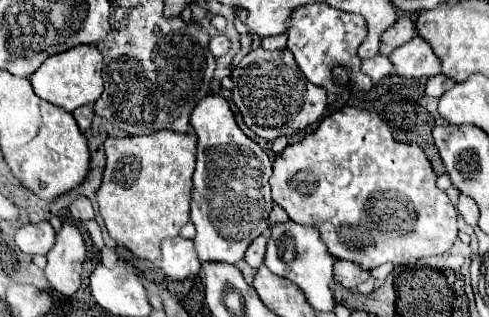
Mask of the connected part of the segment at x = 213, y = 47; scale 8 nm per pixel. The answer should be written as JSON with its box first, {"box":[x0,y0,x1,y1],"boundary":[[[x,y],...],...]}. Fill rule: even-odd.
{"box":[210,35,230,57],"boundary":[[[218,35],[216,39],[210,41],[210,51],[212,51],[214,57],[220,57],[220,55],[228,53],[228,49],[230,49],[230,41],[224,35]]]}

